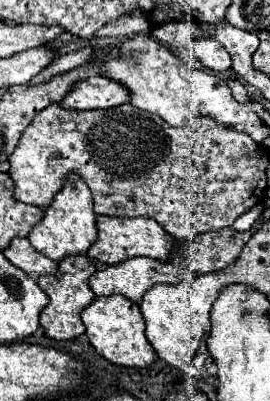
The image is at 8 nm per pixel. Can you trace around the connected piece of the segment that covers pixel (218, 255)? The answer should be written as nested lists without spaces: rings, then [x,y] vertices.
[[[225,228],[219,232],[205,232],[189,242],[181,242],[173,250],[169,262],[159,262],[159,260],[151,260],[151,258],[131,258],[117,266],[107,266],[105,270],[99,270],[89,278],[89,288],[95,292],[95,296],[121,294],[121,296],[133,300],[135,304],[139,304],[143,294],[155,284],[171,284],[173,286],[183,280],[191,280],[191,278],[207,274],[207,272],[223,270],[225,266],[233,264],[239,258],[239,254],[241,254],[243,246],[247,244],[247,240],[251,238],[251,234],[253,232],[249,232],[249,230],[237,232],[233,228]]]

